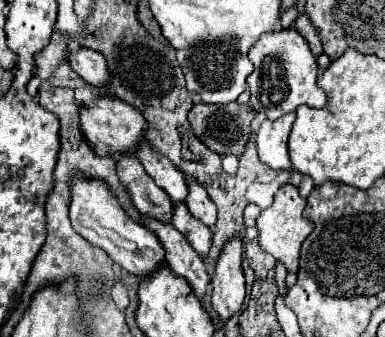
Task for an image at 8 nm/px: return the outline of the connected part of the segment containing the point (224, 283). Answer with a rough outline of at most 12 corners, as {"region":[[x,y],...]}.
{"region":[[243,240],[225,242],[211,276],[219,320],[241,310],[245,298]]}

